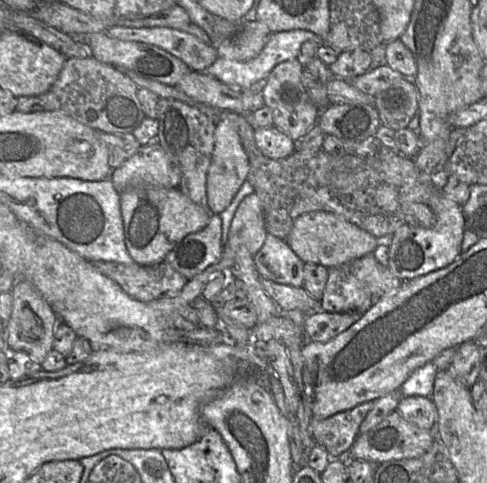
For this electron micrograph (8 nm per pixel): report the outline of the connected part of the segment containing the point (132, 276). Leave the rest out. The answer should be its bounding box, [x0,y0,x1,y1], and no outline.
[92,261,188,302]

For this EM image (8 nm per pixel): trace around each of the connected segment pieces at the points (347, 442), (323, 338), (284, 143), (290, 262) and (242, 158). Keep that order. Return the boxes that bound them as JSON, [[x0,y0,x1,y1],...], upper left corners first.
[[309,401,373,458],[303,311,361,343],[254,126,296,158],[253,234,304,288],[206,119,249,215]]

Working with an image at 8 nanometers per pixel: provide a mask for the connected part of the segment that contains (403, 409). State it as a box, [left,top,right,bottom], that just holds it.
[396,396,436,430]

